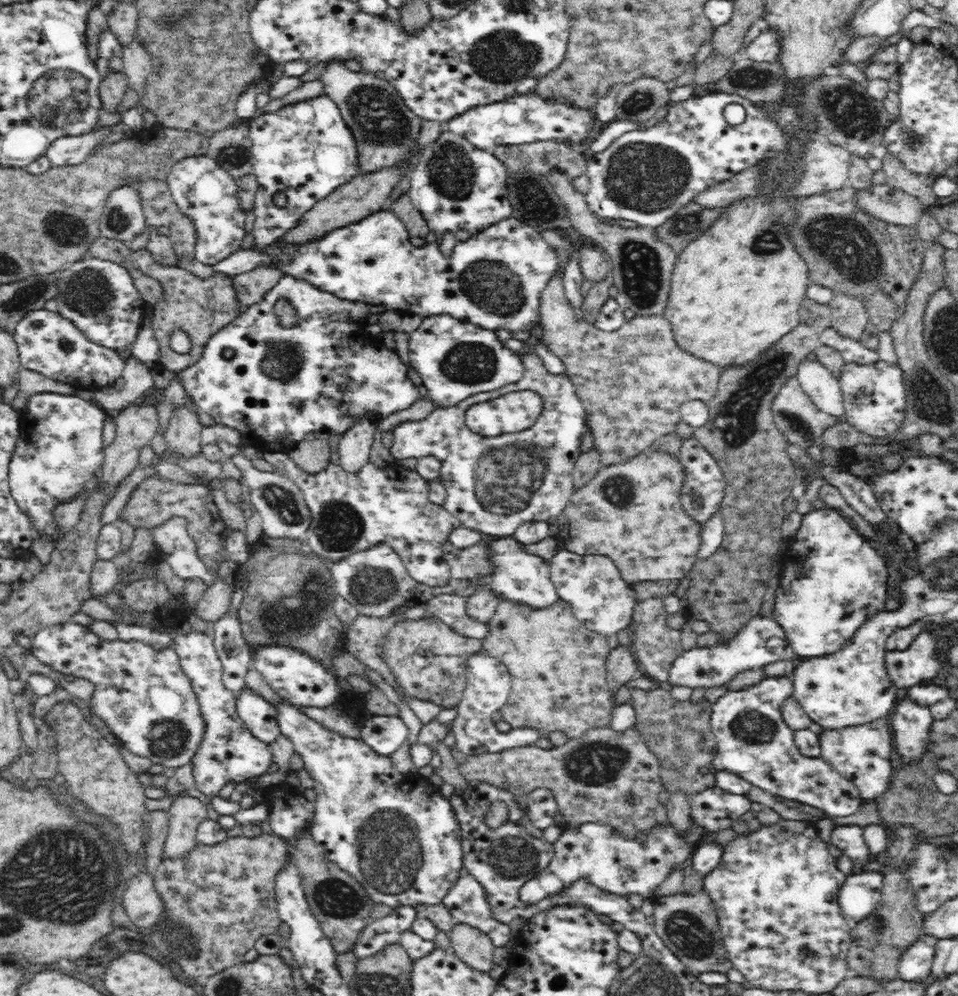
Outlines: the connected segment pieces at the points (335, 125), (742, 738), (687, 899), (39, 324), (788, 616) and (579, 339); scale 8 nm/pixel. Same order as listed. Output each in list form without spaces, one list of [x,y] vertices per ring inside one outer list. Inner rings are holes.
[[[321,95],[311,100],[300,101],[297,104],[283,107],[273,114],[258,113],[249,126],[253,145],[254,164],[253,176],[257,181],[254,211],[254,237],[257,248],[272,244],[300,226],[300,220],[308,210],[312,210],[323,197],[330,196],[356,179],[363,173],[360,149],[353,129],[344,121],[337,102],[330,96]],[[284,192],[288,197],[286,208],[278,208],[272,203],[272,194]]]
[[[790,675],[767,677],[745,689],[728,690],[713,704],[710,726],[717,748],[711,760],[714,776],[729,772],[772,796],[814,806],[830,817],[848,818],[858,814],[864,803],[858,788],[832,768],[824,757],[812,758],[796,746],[794,731],[781,715],[784,699],[791,692]]]
[[[706,887],[696,894],[684,892],[673,895],[660,895],[654,899],[655,910],[653,924],[656,934],[664,944],[680,958],[680,961],[697,977],[706,972],[726,973],[733,967],[724,946],[724,937],[720,931],[718,905],[708,893]]]
[[[32,309],[16,324],[14,338],[19,350],[20,368],[79,389],[94,390],[113,386],[123,377],[125,363],[111,350],[92,344],[69,320],[57,312]]]
[[[822,507],[806,512],[798,530],[787,541],[792,547],[786,549],[782,556],[782,580],[776,590],[776,604],[771,620],[780,624],[799,659],[835,654],[854,638],[865,623],[886,611],[890,582],[888,564],[877,546],[852,527],[835,509]]]
[[[556,271],[548,279],[548,282],[544,285],[544,290],[541,292],[540,315],[542,315],[542,342],[548,347],[548,350],[552,351],[564,362],[567,370],[565,376],[572,380],[572,383],[576,387],[576,392],[580,395],[580,399],[584,401],[588,426],[592,428],[592,434],[594,434],[595,437],[595,446],[600,451],[603,466],[615,463],[616,461],[628,460],[636,453],[650,450],[652,449],[655,440],[658,440],[661,436],[667,435],[668,433],[674,432],[676,430],[676,424],[681,420],[681,414],[679,413],[681,404],[692,400],[700,400],[708,405],[716,398],[718,389],[720,389],[720,376],[722,376],[722,370],[720,370],[720,368],[712,368],[712,364],[700,364],[700,360],[692,360],[690,356],[684,356],[684,352],[672,350],[672,348],[674,348],[674,344],[672,344],[672,332],[668,332],[666,320],[662,320],[660,316],[636,315],[631,320],[627,320],[626,324],[624,324],[620,330],[616,330],[616,332],[600,331],[594,325],[584,323],[584,321],[576,321],[573,308],[565,295],[563,278],[563,273]]]

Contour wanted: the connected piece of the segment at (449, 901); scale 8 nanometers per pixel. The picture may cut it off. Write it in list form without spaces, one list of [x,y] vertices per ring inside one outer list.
[[[474,875],[462,876],[443,903],[450,909],[456,922],[474,925],[488,933],[496,946],[513,944],[517,937],[517,931],[511,925],[496,917],[490,903],[490,891]]]

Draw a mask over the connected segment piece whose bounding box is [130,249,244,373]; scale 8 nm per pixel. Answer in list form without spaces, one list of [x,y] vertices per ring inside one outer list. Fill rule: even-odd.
[[[146,249],[133,252],[130,265],[162,283],[164,296],[158,304],[153,306],[151,322],[156,340],[162,350],[162,360],[159,365],[161,368],[177,373],[198,362],[208,338],[220,328],[224,328],[236,320],[244,310],[233,276],[212,271],[211,275],[207,277],[199,277],[180,266],[172,267],[160,264]],[[175,328],[184,329],[192,337],[192,350],[188,354],[178,354],[170,348],[169,336]]]

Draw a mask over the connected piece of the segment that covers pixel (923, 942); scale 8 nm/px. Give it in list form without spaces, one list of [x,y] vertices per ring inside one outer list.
[[[929,936],[918,937],[904,949],[898,966],[896,978],[902,980],[923,979],[931,969],[936,956],[938,941]]]

